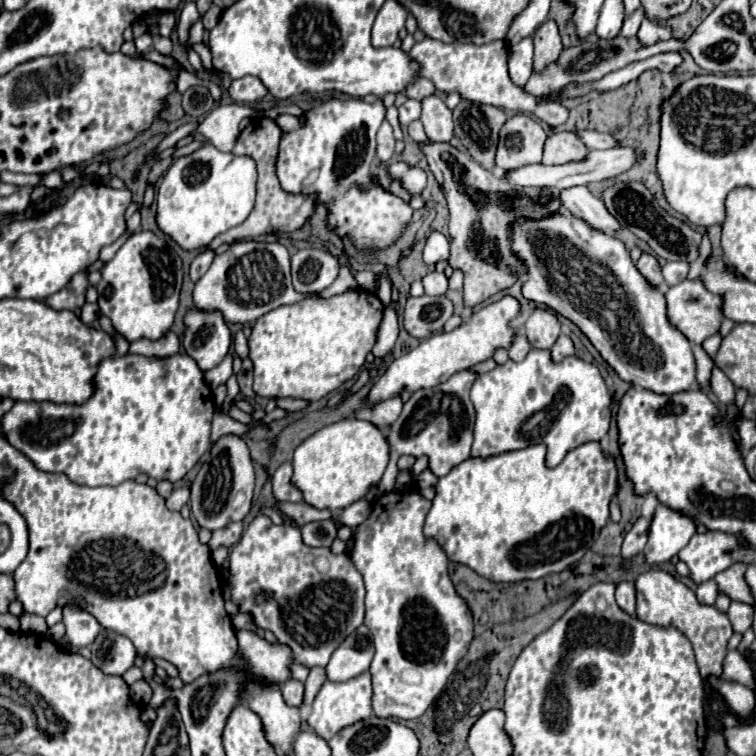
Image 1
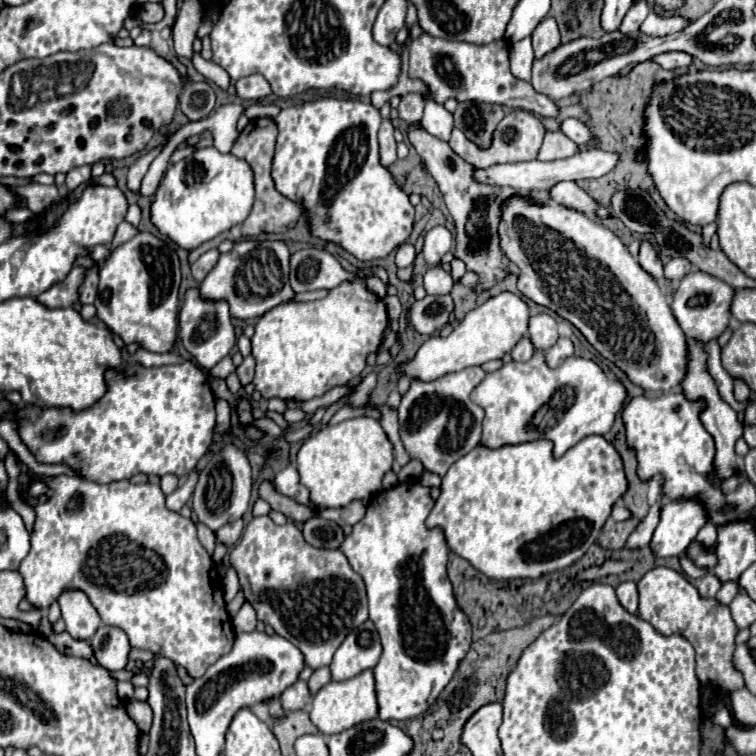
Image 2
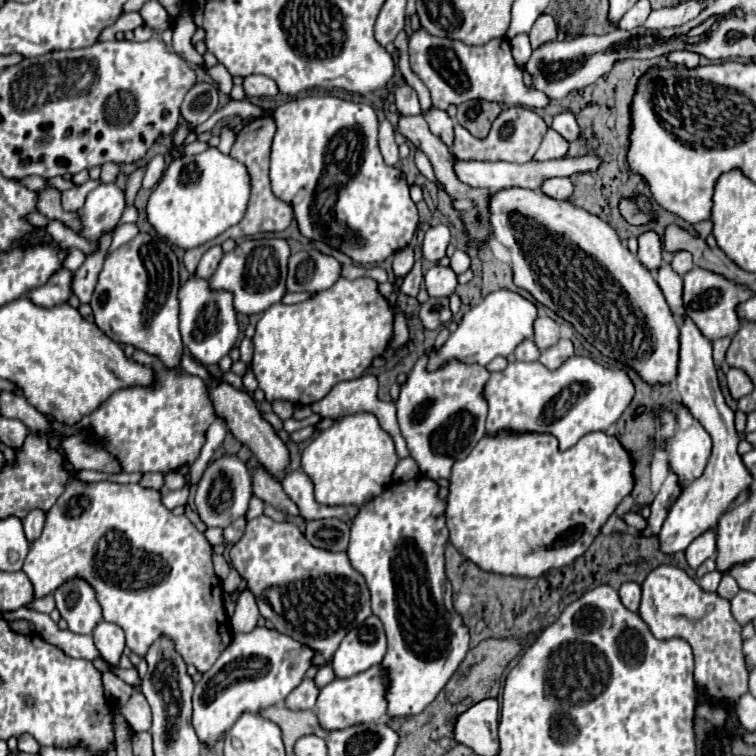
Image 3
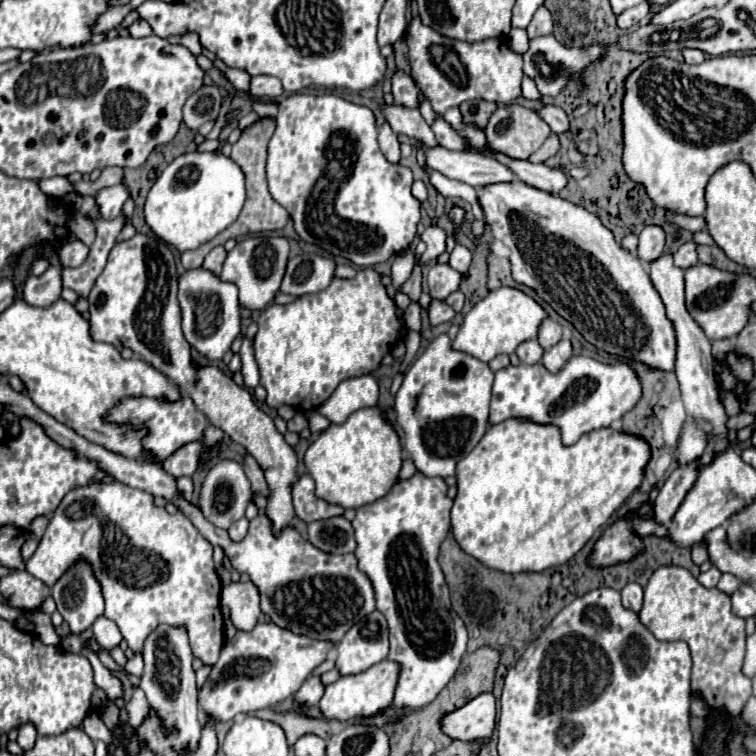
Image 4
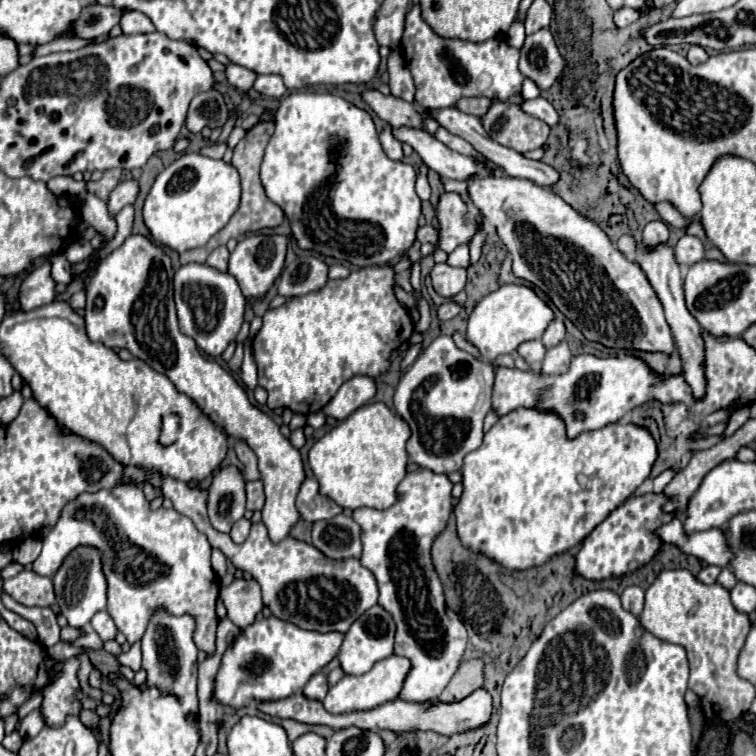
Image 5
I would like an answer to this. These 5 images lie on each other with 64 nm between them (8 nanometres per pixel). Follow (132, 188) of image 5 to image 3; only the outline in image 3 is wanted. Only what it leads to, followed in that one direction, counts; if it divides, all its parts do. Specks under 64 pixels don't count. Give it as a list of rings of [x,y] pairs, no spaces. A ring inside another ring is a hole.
[[[100,184],[88,194],[86,204],[82,208],[82,236],[90,242],[96,242],[102,232],[112,230],[118,224],[124,208],[124,190],[116,184]]]

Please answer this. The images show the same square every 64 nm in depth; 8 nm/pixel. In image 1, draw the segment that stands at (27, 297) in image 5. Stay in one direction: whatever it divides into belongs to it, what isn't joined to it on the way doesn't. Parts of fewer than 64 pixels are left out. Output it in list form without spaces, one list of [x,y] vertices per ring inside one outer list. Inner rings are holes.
[[[84,270],[76,272],[66,288],[62,288],[56,294],[48,296],[44,302],[46,302],[46,306],[50,306],[54,310],[76,310],[76,308],[82,308],[86,286],[88,286],[88,274]]]

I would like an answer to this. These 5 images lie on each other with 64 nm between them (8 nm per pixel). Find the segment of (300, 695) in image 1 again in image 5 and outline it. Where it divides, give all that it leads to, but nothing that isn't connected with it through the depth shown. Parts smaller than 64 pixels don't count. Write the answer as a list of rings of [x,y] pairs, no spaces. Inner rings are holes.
[[[318,672],[316,676],[312,676],[312,680],[304,686],[304,694],[312,700],[324,700],[324,696],[328,694],[328,678],[326,672]]]

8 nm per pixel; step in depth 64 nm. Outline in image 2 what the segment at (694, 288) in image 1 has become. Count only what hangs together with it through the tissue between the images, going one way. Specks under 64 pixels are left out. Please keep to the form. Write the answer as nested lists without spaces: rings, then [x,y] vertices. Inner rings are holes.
[[[694,270],[680,280],[680,284],[676,288],[676,296],[672,298],[672,312],[674,312],[680,328],[686,332],[686,336],[688,336],[688,332],[696,332],[696,336],[700,336],[700,340],[710,342],[710,340],[716,340],[730,326],[730,318],[732,318],[730,306],[732,306],[734,294],[736,294],[734,288],[728,286],[726,282],[714,278],[706,272]]]

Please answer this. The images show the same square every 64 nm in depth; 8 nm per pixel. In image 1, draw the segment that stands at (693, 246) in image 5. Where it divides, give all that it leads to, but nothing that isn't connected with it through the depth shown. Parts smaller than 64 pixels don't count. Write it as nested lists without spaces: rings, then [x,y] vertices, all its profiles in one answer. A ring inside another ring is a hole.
[[[666,262],[662,266],[662,274],[664,274],[664,280],[668,286],[674,286],[678,284],[680,280],[684,280],[688,276],[688,262]]]

